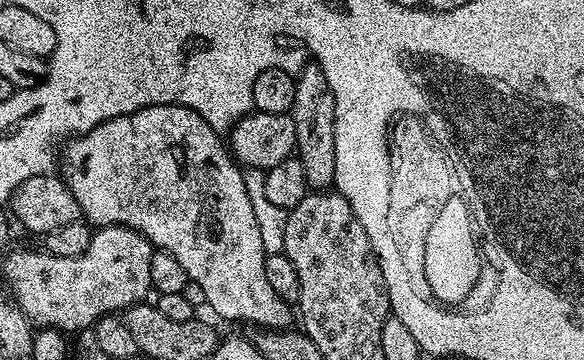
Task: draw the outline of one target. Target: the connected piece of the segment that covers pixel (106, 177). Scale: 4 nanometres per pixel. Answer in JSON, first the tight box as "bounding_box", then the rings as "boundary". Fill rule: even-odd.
{"bounding_box":[59,103,294,329],"boundary":[[[156,103],[130,115],[103,121],[85,135],[70,138],[64,147],[65,152],[62,155],[60,152],[59,155],[59,171],[79,205],[84,222],[94,228],[130,227],[143,237],[147,237],[147,241],[152,243],[156,250],[171,253],[171,257],[175,257],[175,261],[179,261],[179,265],[183,265],[189,279],[203,288],[203,297],[208,310],[213,310],[221,319],[230,319],[233,323],[254,323],[252,326],[257,329],[285,329],[292,324],[289,323],[292,319],[294,322],[294,312],[293,315],[289,312],[292,311],[290,304],[285,303],[283,297],[279,297],[279,293],[275,293],[275,289],[271,289],[271,284],[267,282],[263,237],[259,237],[259,225],[255,225],[255,209],[251,209],[251,197],[247,197],[247,185],[242,168],[235,162],[226,140],[218,131],[211,129],[211,125],[207,125],[207,121],[203,121],[203,117],[199,117],[199,113],[195,113],[192,107],[174,103]]]}

